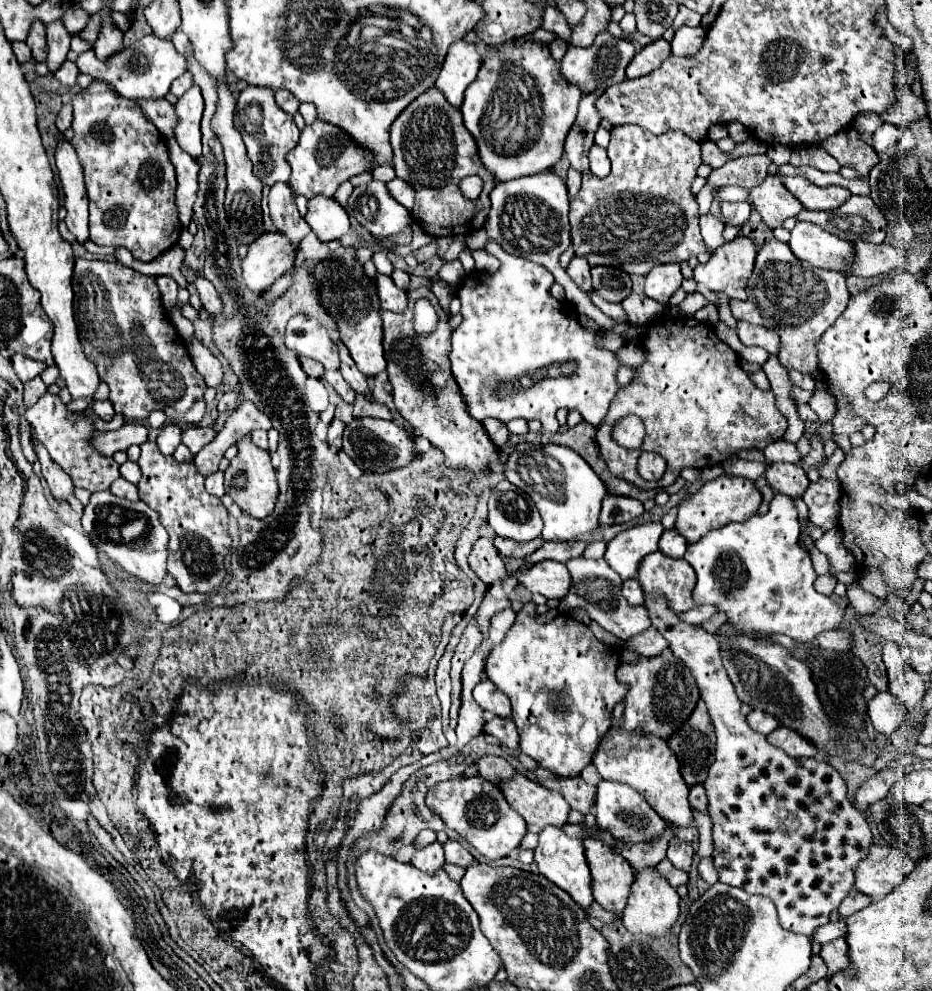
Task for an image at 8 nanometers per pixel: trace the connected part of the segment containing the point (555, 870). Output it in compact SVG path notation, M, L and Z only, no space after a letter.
M547 825L543 831L539 831L539 845L535 849L535 863L539 867L539 873L545 875L551 883L567 891L575 903L583 909L587 909L593 903L591 895L591 875L585 859L585 847L581 839L571 839L563 833L563 829L555 825Z

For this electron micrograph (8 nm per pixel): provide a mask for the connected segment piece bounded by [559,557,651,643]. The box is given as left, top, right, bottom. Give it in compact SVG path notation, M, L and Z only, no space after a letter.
M571 559L565 563L567 569L571 571L573 583L569 593L559 601L559 611L571 611L575 607L583 607L589 617L593 621L597 621L605 631L613 633L615 637L619 637L623 643L627 643L631 637L643 633L647 627L651 627L651 619L647 615L647 609L641 607L631 607L627 605L627 601L621 595L621 577L603 561L595 561L595 559Z

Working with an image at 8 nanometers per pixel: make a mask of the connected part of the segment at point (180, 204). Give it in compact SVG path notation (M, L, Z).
M167 139L169 147L169 159L177 171L177 213L183 223L183 227L189 227L193 216L193 203L197 199L197 175L199 175L199 165L197 159L193 159L189 153L185 153L175 139Z

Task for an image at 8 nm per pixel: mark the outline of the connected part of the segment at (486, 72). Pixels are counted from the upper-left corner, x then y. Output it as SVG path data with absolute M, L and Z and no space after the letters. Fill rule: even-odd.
M505 43L499 47L489 47L481 63L477 79L467 87L461 105L463 121L473 135L479 159L487 171L495 175L497 181L509 181L525 175L535 175L551 169L563 155L563 141L577 117L577 105L583 97L579 87L565 83L559 73L559 63L551 57L545 43Z

